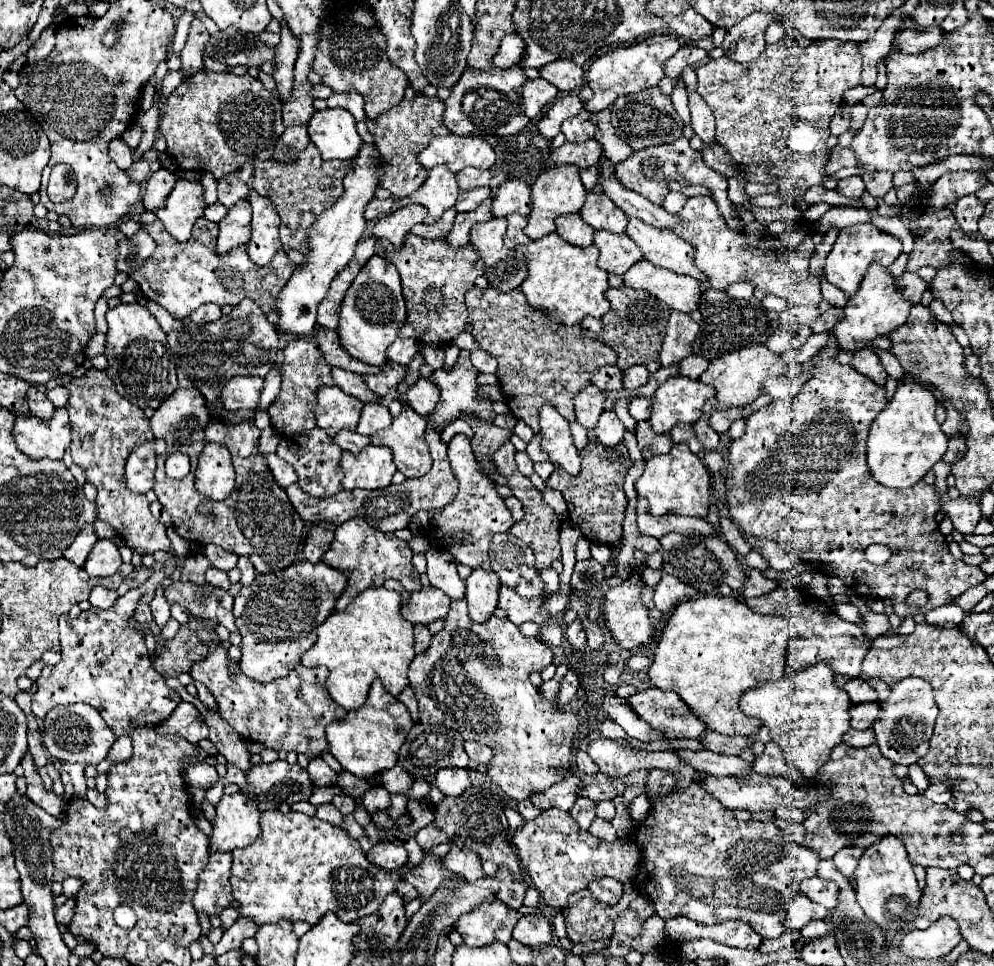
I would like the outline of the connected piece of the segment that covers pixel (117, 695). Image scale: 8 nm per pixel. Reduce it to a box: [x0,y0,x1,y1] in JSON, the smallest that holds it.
[33,552,181,738]

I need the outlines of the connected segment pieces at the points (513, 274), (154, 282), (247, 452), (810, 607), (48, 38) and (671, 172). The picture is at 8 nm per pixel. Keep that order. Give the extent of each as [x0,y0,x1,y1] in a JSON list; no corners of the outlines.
[[471,218,527,292],[131,218,295,320],[153,418,303,574],[745,586,869,678],[25,26,55,62],[615,136,745,232]]

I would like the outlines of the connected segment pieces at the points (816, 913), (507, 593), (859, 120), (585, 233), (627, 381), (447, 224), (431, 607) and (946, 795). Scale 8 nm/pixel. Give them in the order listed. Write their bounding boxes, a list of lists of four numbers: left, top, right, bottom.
[[783,896,829,930],[499,586,549,624],[851,104,868,132],[555,214,595,246],[623,366,649,390],[413,208,457,238],[401,586,451,624],[921,784,951,804]]

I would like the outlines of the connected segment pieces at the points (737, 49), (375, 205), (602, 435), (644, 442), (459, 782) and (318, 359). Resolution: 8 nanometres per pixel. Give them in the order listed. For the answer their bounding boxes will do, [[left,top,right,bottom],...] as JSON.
[[723,12,777,62],[365,198,393,220],[595,410,625,446],[635,420,673,460],[435,768,469,796],[269,338,333,434]]

